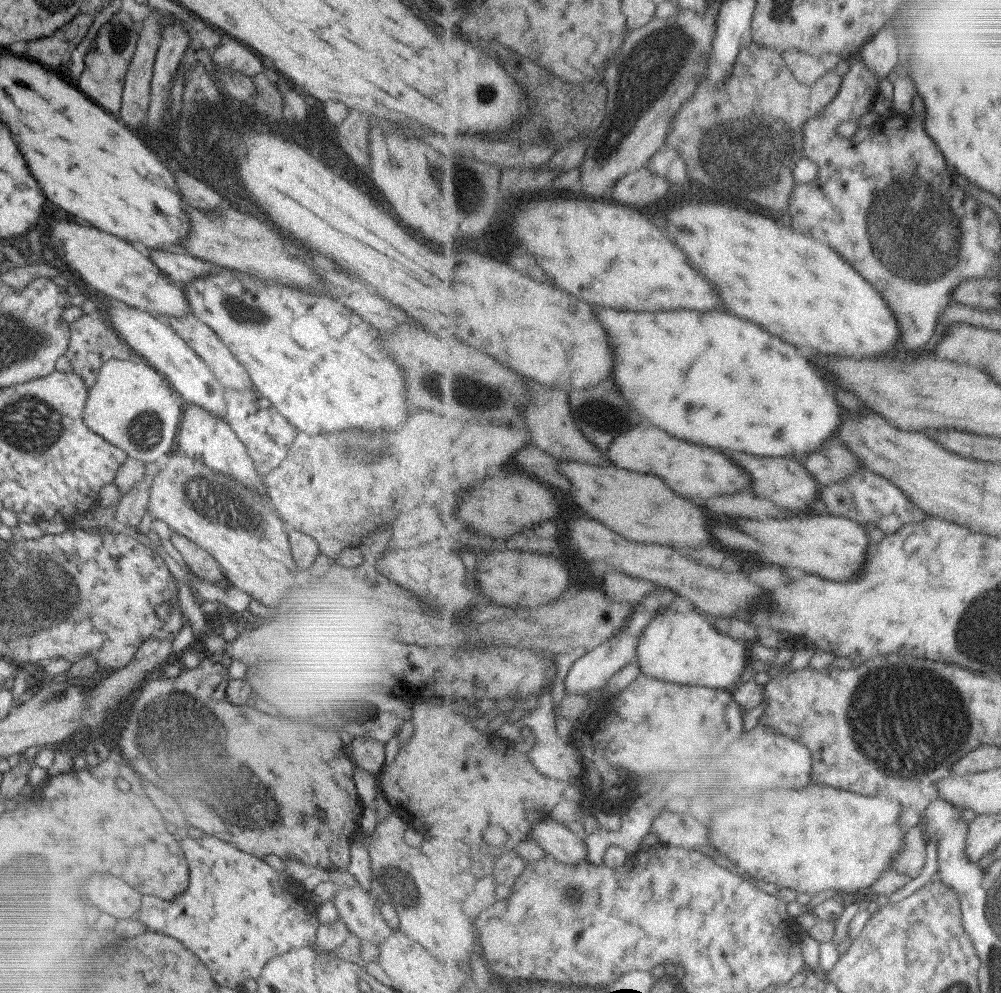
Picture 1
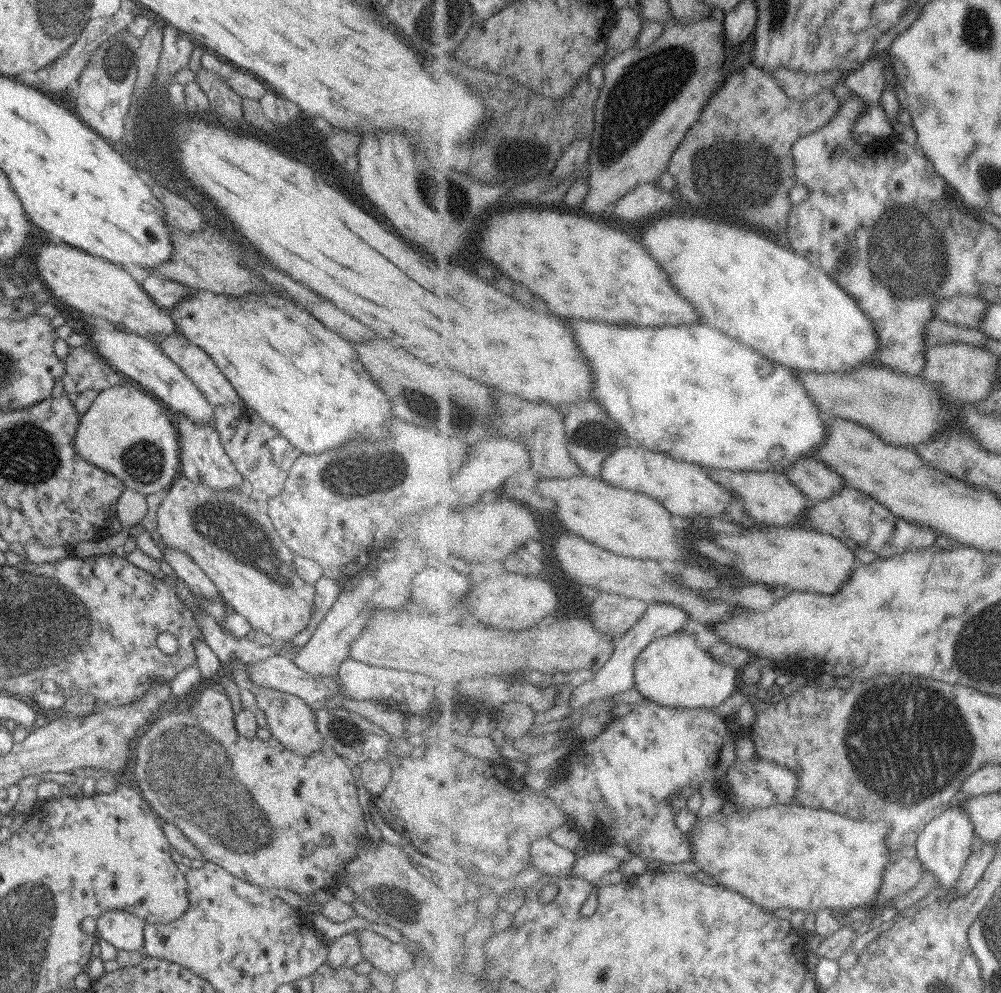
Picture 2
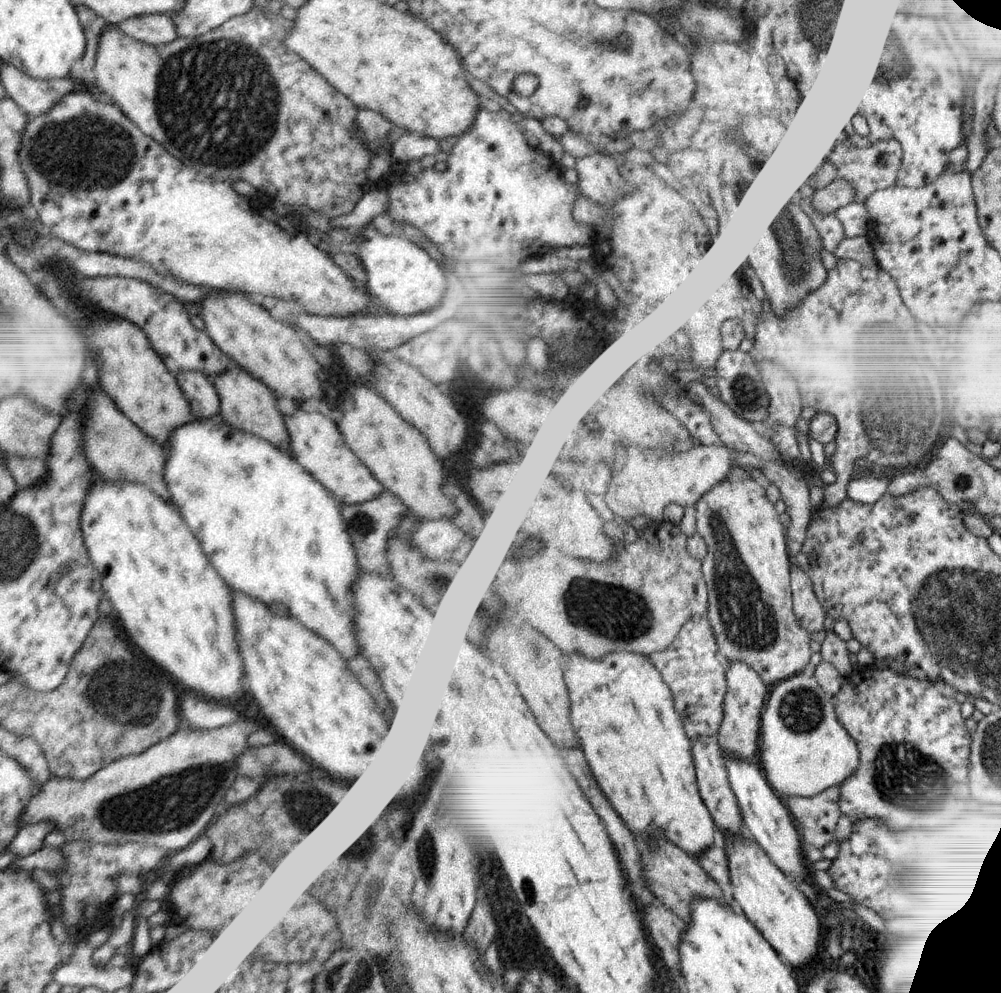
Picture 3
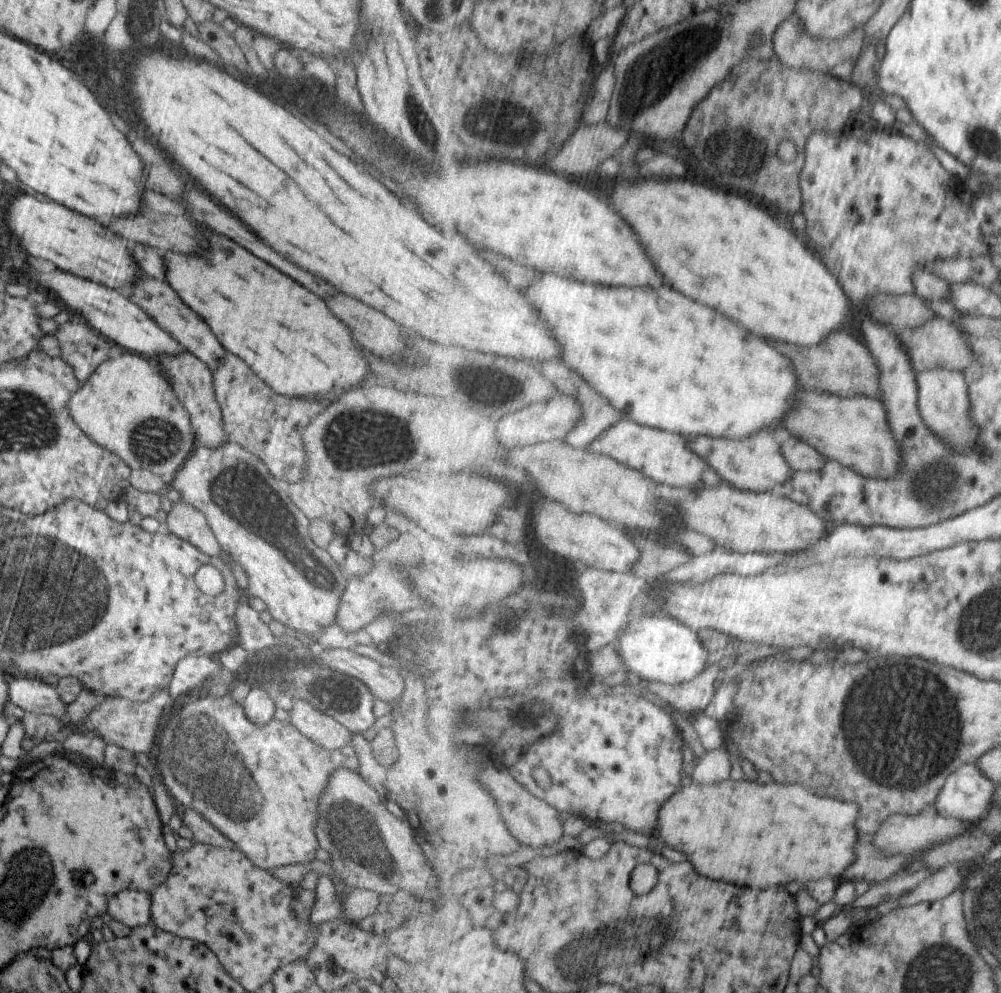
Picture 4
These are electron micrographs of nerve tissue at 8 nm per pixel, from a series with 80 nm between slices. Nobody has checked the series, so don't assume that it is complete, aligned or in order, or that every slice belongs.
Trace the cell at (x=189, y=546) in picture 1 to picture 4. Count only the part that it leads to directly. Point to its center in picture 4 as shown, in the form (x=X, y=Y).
(x=185, y=521)

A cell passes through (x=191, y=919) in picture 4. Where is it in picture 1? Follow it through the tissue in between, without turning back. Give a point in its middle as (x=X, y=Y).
(x=238, y=914)

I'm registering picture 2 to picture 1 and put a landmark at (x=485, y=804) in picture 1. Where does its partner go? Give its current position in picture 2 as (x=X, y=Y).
(x=487, y=828)

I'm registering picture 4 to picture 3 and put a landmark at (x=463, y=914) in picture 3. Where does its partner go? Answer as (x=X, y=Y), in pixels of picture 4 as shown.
(x=369, y=107)

